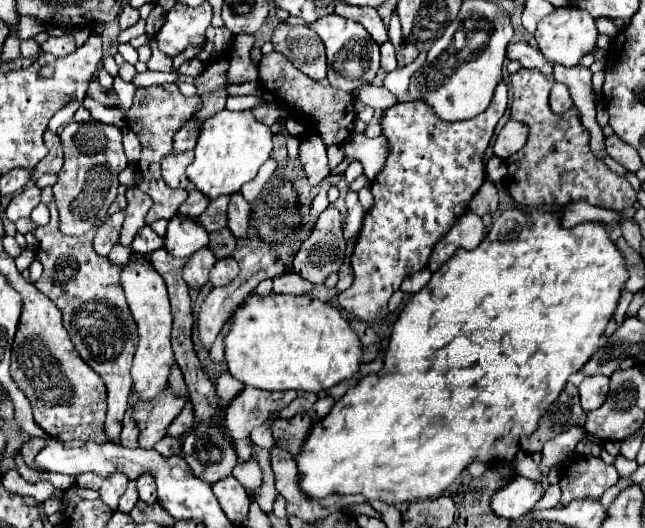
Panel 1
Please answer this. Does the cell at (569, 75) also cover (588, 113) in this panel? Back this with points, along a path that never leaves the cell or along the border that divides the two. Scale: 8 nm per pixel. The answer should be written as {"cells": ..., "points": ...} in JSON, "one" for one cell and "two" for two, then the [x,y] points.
{"cells":"one","points":[[582,94]]}

